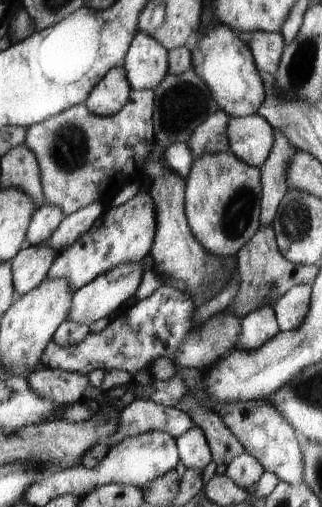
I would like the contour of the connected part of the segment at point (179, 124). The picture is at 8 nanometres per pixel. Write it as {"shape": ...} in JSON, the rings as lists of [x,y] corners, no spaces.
{"shape":[[[189,69],[180,75],[169,74],[153,91],[156,95],[153,129],[156,142],[164,149],[178,141],[188,142],[191,134],[219,109],[219,104],[212,96],[208,85],[194,72],[194,69]]]}

